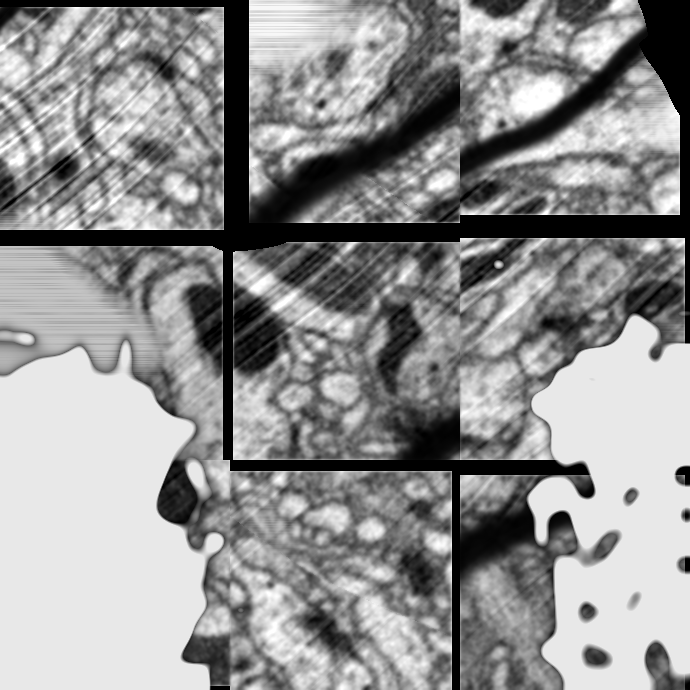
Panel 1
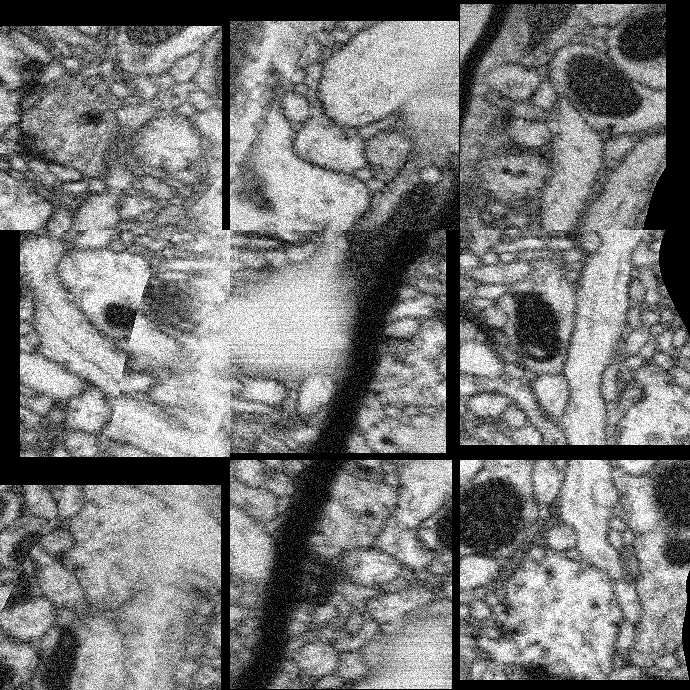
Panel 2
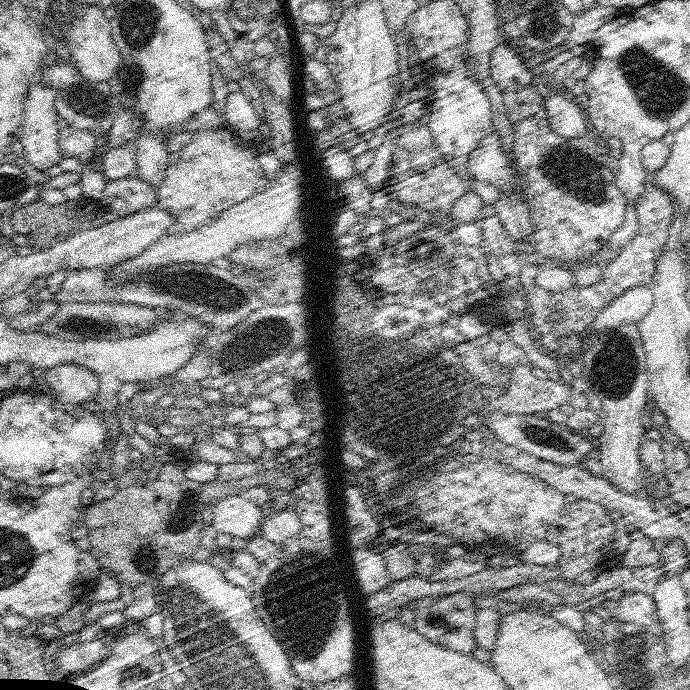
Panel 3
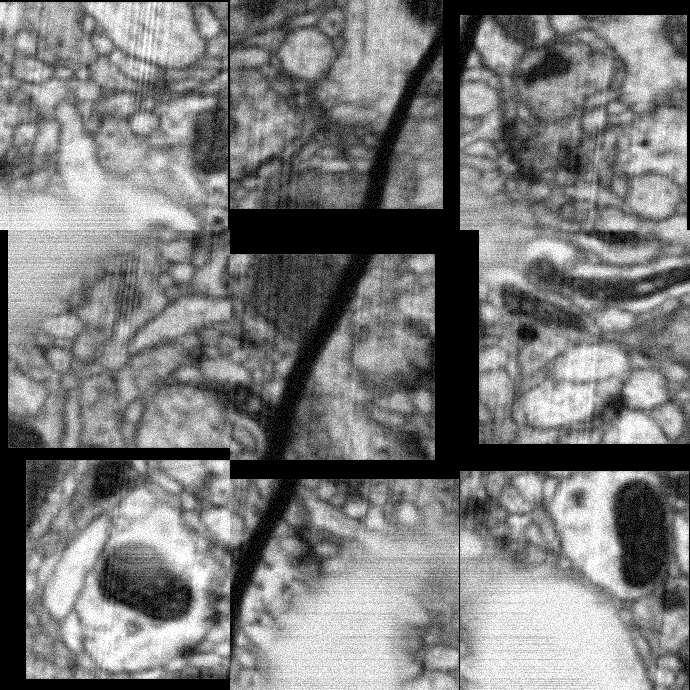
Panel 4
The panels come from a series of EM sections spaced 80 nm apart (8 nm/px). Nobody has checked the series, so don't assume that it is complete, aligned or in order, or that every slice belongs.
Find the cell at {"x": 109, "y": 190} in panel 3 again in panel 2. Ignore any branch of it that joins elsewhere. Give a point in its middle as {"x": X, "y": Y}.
{"x": 88, "y": 412}

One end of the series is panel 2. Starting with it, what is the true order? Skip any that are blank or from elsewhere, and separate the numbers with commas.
2, 3, 1, 4

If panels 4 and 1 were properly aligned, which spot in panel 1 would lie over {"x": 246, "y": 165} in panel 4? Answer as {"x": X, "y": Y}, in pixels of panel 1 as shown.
{"x": 382, "y": 80}

